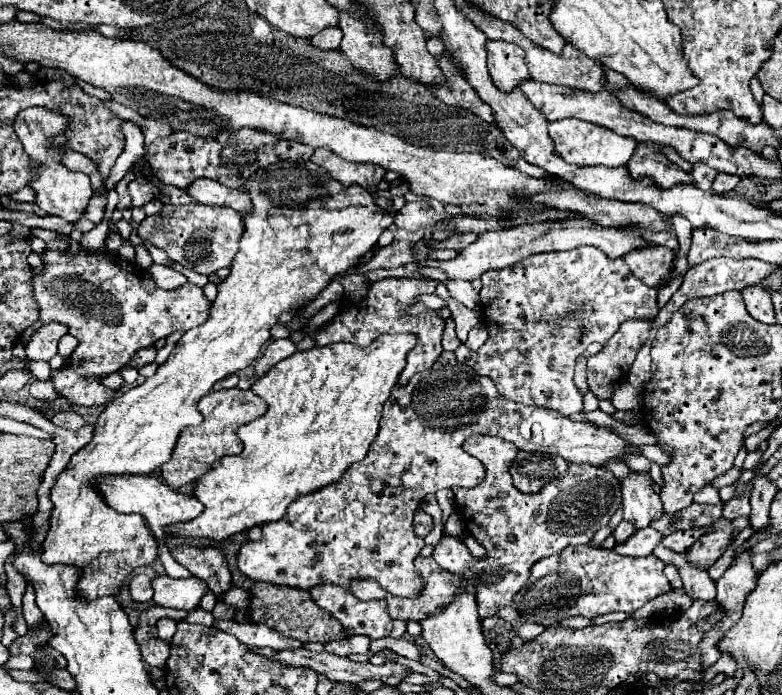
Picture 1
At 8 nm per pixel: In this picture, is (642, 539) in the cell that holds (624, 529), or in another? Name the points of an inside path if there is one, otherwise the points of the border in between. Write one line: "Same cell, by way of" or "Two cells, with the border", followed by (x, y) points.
Two cells, with the border (617, 543), (621, 543), (627, 540), (629, 536), (632, 536), (635, 533), (636, 529)

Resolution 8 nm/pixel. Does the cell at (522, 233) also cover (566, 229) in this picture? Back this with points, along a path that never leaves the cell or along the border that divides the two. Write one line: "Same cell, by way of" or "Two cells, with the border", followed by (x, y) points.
Same cell, by way of (531, 246), (550, 235)

